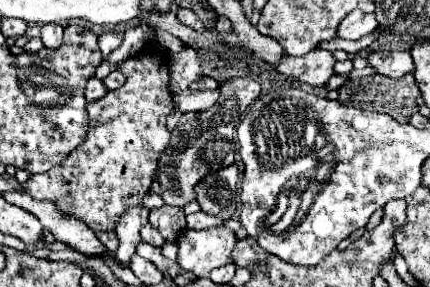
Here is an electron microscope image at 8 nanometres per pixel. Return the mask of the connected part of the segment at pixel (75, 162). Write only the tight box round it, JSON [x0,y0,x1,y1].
[23,46,175,230]

